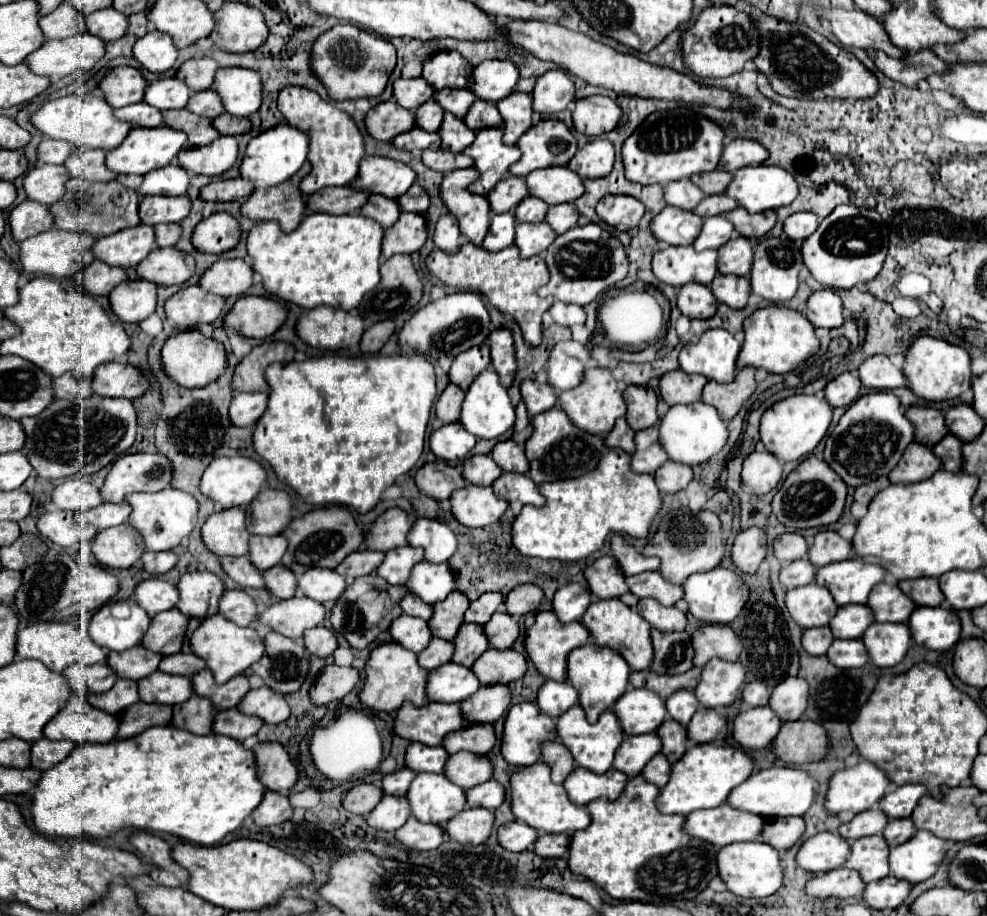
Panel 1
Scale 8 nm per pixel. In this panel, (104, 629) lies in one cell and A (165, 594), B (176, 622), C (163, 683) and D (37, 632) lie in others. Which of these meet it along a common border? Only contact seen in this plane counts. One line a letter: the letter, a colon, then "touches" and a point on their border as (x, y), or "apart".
A: touches (141, 607)
B: touches (147, 631)
C: apart
D: touches (93, 640)

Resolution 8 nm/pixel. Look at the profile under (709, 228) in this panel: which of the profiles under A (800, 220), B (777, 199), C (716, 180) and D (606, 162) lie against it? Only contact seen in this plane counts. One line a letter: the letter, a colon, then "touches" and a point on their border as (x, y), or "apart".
A: apart
B: apart
C: apart
D: apart

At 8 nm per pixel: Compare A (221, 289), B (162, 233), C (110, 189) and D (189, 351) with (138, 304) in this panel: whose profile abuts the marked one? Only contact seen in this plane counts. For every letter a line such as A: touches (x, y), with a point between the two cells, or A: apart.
A: apart
B: apart
C: apart
D: apart

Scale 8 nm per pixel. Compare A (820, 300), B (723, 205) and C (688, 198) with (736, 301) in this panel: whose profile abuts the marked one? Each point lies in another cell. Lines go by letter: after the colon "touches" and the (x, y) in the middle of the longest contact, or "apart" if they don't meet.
A: apart
B: apart
C: apart

